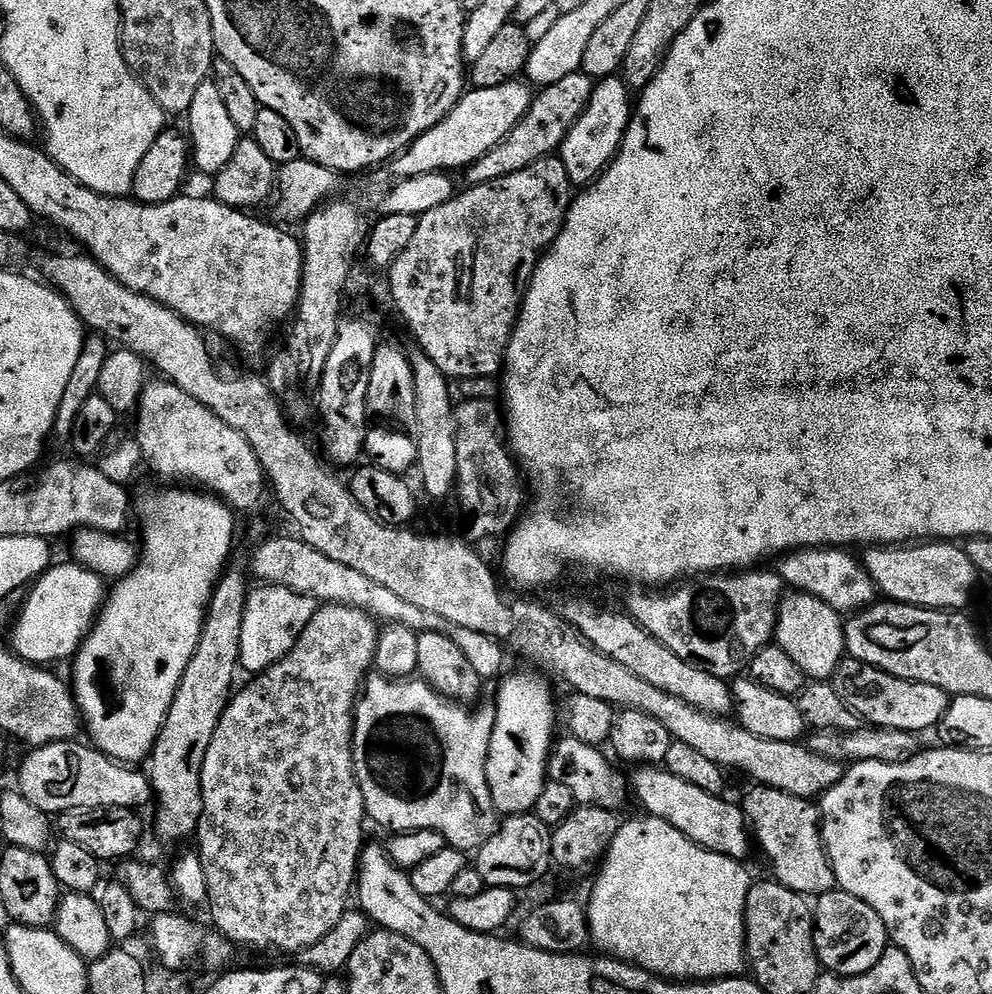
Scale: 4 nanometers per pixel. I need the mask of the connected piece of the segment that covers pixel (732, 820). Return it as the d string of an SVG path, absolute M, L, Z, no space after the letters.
M640 766L630 776L630 788L640 799L640 804L649 816L657 816L667 824L672 824L679 832L686 834L698 846L708 848L732 860L747 861L748 840L750 844L750 829L745 821L744 813L739 803L731 804L723 800L720 794L702 790L690 782L682 782L674 774L670 774L660 766Z

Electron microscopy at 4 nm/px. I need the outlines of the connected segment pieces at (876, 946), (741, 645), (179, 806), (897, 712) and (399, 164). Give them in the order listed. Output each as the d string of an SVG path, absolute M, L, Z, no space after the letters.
M843 890L827 892L814 904L814 923L812 937L816 947L816 956L825 973L833 976L861 976L866 974L882 958L890 946L888 931L878 918L878 914L862 898Z
M740 570L735 574L704 574L687 582L677 583L667 590L632 590L628 596L627 615L658 638L666 650L674 650L678 658L721 678L736 678L747 669L764 648L773 643L780 602L786 595L786 585L779 571Z
M225 571L220 577L216 591L212 593L212 601L204 614L204 625L198 642L198 650L194 658L190 658L190 666L186 666L186 674L182 674L182 682L174 694L174 702L170 702L170 710L164 719L162 730L154 742L152 752L146 761L146 775L156 804L156 832L164 840L176 844L179 840L191 841L196 834L200 821L202 806L202 762L206 762L206 750L210 750L210 738L214 738L214 730L224 713L224 707L233 695L232 683L236 680L240 662L240 639L242 638L242 618L244 607L248 601L250 584L244 581L240 572Z
M851 658L840 661L830 683L838 698L842 698L842 702L846 702L846 706L850 706L850 710L861 721L875 729L889 728L913 734L921 734L927 728L935 729L946 714L950 699L948 692L938 686L930 686L926 682L910 682Z
M519 79L506 82L502 86L490 86L490 90L472 88L465 91L460 101L453 106L450 114L430 130L404 149L391 161L393 177L396 180L407 180L409 176L421 176L431 172L447 173L448 168L467 170L478 158L482 158L494 146L498 146L518 126L518 122L532 105L534 92L527 83Z

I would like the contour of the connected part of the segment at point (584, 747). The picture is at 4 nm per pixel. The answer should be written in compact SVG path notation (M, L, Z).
M567 734L561 737L561 740L559 737L553 743L548 753L547 779L555 787L563 788L565 792L570 793L577 805L620 810L627 802L628 796L630 800L630 788L625 777L624 780L620 777L621 769L607 755L604 757L600 748L590 746L586 742L578 742L578 738Z

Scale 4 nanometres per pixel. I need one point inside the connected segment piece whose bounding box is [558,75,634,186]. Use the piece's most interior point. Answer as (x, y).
(592, 142)

